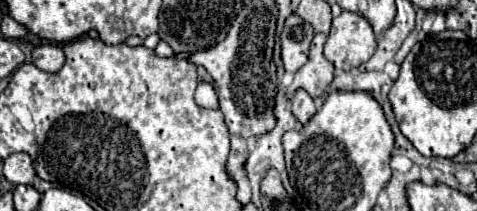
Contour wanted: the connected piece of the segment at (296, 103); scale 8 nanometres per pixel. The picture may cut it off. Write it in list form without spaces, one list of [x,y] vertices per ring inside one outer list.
[[[298,88],[290,100],[290,110],[294,112],[294,116],[306,124],[308,118],[312,118],[312,114],[316,112],[316,106],[314,106],[314,100],[312,96],[304,90],[304,88]]]

